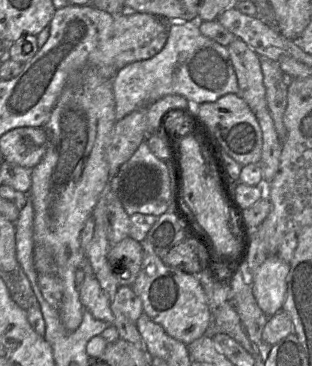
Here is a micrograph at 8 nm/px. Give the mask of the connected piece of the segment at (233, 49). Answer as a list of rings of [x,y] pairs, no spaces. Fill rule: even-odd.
[[[236,38],[226,47],[237,76],[237,95],[254,112],[266,109],[266,88],[259,55],[240,38]]]

